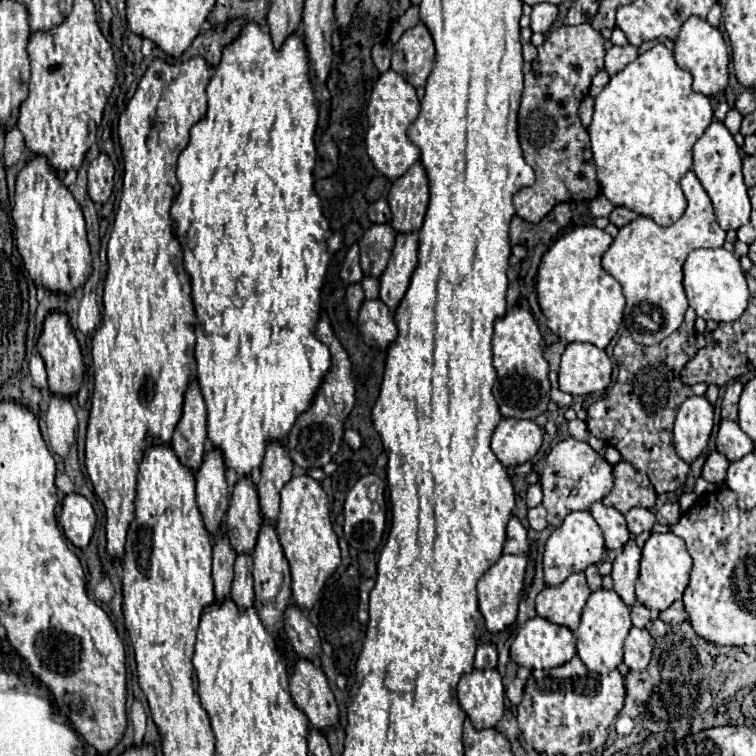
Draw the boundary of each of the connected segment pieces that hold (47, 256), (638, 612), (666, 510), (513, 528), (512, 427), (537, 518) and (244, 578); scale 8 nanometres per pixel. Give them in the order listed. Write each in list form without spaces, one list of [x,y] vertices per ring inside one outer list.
[[[35,156],[19,172],[11,216],[15,222],[19,254],[23,256],[25,268],[37,284],[65,294],[85,284],[87,276],[91,274],[91,254],[85,236],[83,212],[69,188],[57,178],[47,156]]]
[[[635,602],[631,606],[631,618],[633,618],[633,626],[637,626],[637,628],[645,628],[647,622],[651,620],[649,618],[649,610],[643,604],[639,604],[639,602]]]
[[[671,502],[663,504],[655,514],[657,514],[657,522],[661,522],[661,524],[669,524],[669,526],[673,526],[673,524],[679,520],[679,516],[681,516],[681,512],[679,512],[679,504],[671,504]]]
[[[511,516],[507,524],[507,540],[505,540],[505,554],[523,554],[527,550],[527,530],[517,516]]]
[[[503,418],[491,440],[491,448],[503,466],[517,466],[531,460],[543,442],[543,432],[533,420]]]
[[[537,506],[537,508],[531,508],[527,512],[527,520],[529,520],[529,526],[533,530],[545,530],[549,524],[547,524],[547,510],[543,506]]]
[[[237,556],[235,560],[235,580],[231,588],[231,600],[241,608],[247,610],[253,604],[253,558],[251,556]]]

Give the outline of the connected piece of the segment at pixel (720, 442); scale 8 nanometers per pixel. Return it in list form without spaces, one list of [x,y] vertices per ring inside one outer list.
[[[721,420],[719,432],[717,432],[717,450],[733,462],[753,452],[753,442],[739,428],[735,420]]]

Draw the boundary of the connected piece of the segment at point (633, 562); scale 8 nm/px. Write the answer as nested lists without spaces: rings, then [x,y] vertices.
[[[631,538],[623,552],[617,554],[615,558],[615,568],[611,572],[613,576],[613,590],[623,598],[625,604],[633,604],[635,602],[635,580],[639,576],[639,562],[641,562],[641,548],[637,546],[637,542]]]

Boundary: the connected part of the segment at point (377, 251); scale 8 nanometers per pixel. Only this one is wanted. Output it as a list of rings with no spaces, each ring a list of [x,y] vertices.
[[[373,224],[361,238],[361,270],[365,276],[379,278],[391,258],[395,230],[389,224]]]

